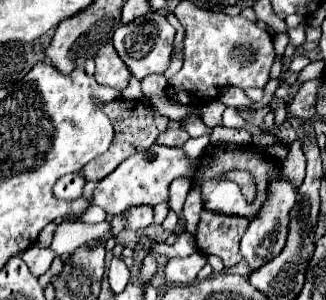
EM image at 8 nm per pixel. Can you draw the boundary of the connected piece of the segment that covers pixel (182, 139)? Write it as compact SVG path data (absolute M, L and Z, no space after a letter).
M172 127L172 129L166 129L158 139L156 143L158 145L168 145L168 147L182 147L186 141L188 141L188 133L180 127Z

